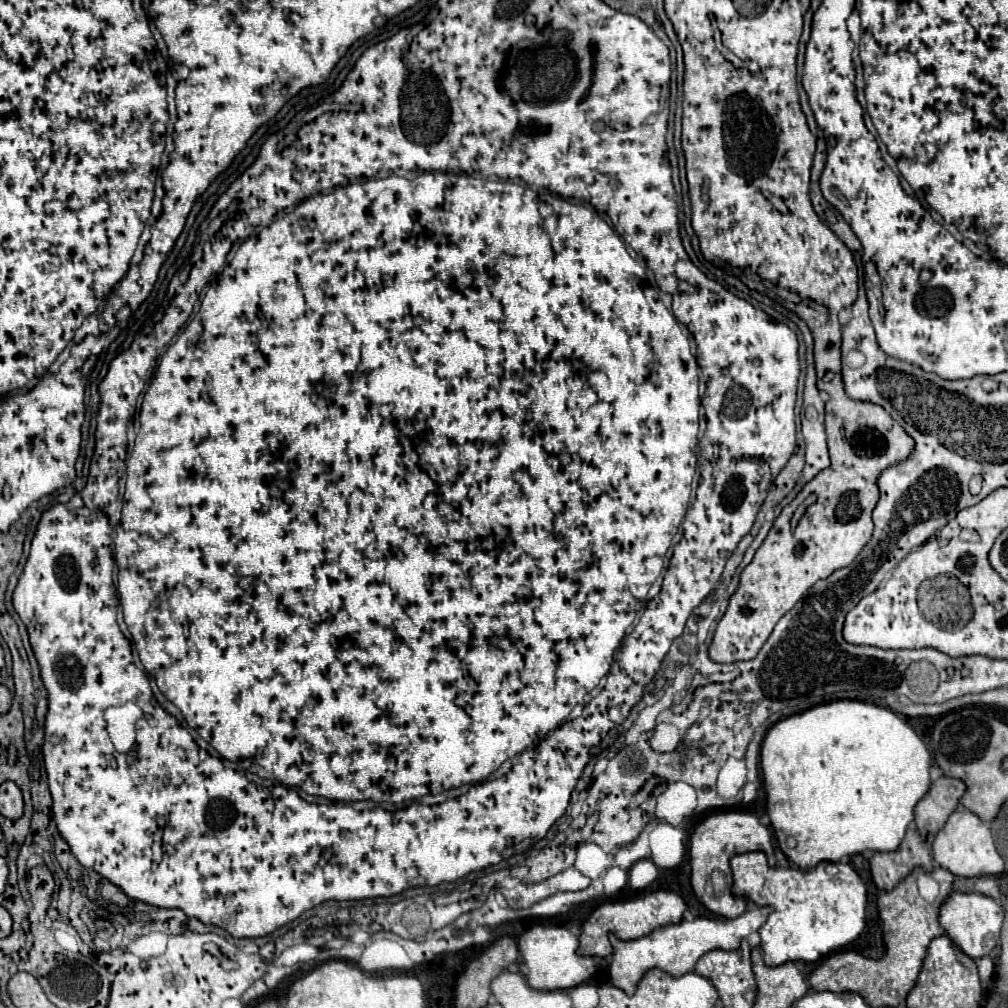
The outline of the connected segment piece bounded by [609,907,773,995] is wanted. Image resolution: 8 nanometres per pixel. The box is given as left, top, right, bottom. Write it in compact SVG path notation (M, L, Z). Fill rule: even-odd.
M751 907L747 909L743 915L735 917L735 919L705 919L705 917L697 917L695 921L681 921L677 925L665 925L655 929L653 933L639 937L639 939L629 939L629 941L621 941L615 939L614 934L609 935L611 945L613 945L613 963L609 967L609 975L611 975L611 983L625 991L627 995L633 995L637 989L639 979L643 977L645 971L649 969L661 969L667 971L669 975L685 975L689 971L693 971L695 963L699 961L701 955L705 955L707 951L713 949L723 949L723 951L731 951L731 949L739 949L741 941L757 931L769 917L773 909L771 907Z

